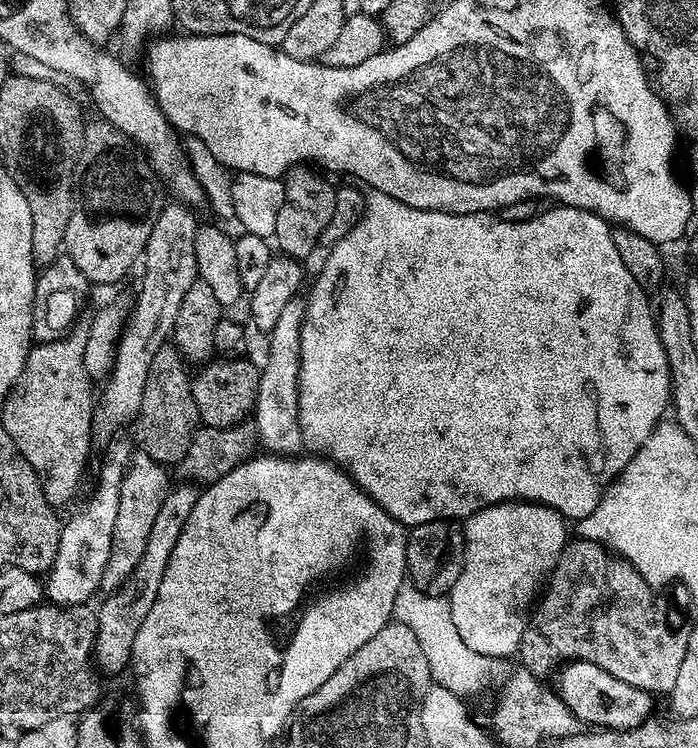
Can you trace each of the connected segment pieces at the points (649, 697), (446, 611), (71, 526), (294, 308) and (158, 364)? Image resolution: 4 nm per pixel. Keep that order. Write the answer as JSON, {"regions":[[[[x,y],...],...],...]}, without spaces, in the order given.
{"regions":[[[[570,660],[559,672],[560,677],[557,678],[556,684],[554,683],[554,691],[581,725],[591,726],[596,730],[628,732],[642,726],[653,715],[653,693],[638,686],[630,686],[630,682],[614,678],[614,674],[606,674],[606,670],[602,670],[602,666],[594,666],[594,662]]],[[[405,586],[398,590],[398,598],[394,598],[394,610],[392,614],[395,623],[408,626],[411,633],[418,638],[418,642],[422,646],[422,654],[426,654],[426,662],[430,666],[430,674],[433,681],[439,687],[450,690],[461,698],[469,698],[468,696],[478,695],[484,687],[490,687],[492,682],[503,674],[504,668],[500,665],[503,663],[497,657],[478,654],[474,650],[470,650],[470,646],[466,646],[466,642],[462,642],[462,637],[460,637],[458,630],[454,627],[452,611],[445,597],[427,596],[426,594],[422,594],[422,590]]],[[[116,443],[107,445],[108,453],[96,472],[96,489],[92,497],[69,520],[63,521],[58,554],[46,573],[46,596],[53,605],[69,608],[75,604],[87,604],[95,592],[101,591],[102,574],[114,538],[114,518],[118,516],[118,494],[133,454],[131,447]]],[[[300,298],[286,302],[278,322],[274,322],[271,332],[266,336],[268,361],[260,368],[254,425],[259,447],[273,456],[295,456],[302,448],[298,418],[298,382],[300,381],[300,331],[305,307],[305,301]]],[[[175,346],[160,348],[158,354],[154,354],[154,362],[150,362],[150,374],[146,374],[146,386],[142,390],[142,406],[138,417],[138,425],[140,424],[139,447],[146,454],[150,454],[150,458],[154,458],[154,462],[165,466],[178,465],[191,444],[192,436],[198,429],[196,403],[192,393],[193,377],[190,372],[188,376],[187,367],[189,368],[189,365],[181,356],[179,348]]]]}

